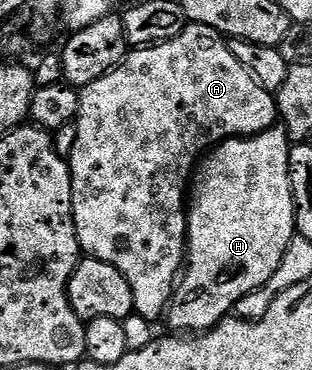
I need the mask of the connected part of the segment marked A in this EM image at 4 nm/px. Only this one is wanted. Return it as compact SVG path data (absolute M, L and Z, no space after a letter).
M188 23L182 34L170 41L133 50L120 66L114 68L110 73L106 73L106 77L86 85L80 91L80 108L75 121L78 138L74 141L74 149L70 156L74 229L78 233L80 249L85 256L114 265L114 269L118 269L118 273L122 273L122 277L126 277L126 281L130 281L130 289L136 292L139 315L153 321L159 320L159 315L161 318L167 312L172 292L178 286L188 249L188 208L186 204L190 199L190 184L193 182L194 172L197 170L198 160L202 153L211 151L216 144L225 143L227 139L247 139L250 135L257 135L266 129L277 126L277 123L278 112L275 94L262 89L260 82L238 62L238 57L234 57L225 36L218 34L206 25L198 25L197 23Z

